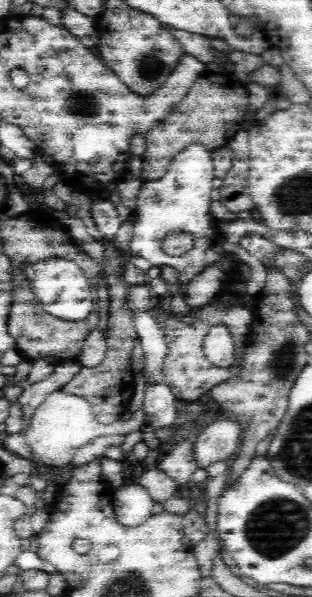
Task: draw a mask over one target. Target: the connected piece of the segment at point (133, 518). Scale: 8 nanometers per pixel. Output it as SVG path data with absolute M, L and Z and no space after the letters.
M127 481L119 489L115 489L111 495L111 503L117 515L117 521L129 527L135 527L147 521L155 505L153 497L137 481Z

